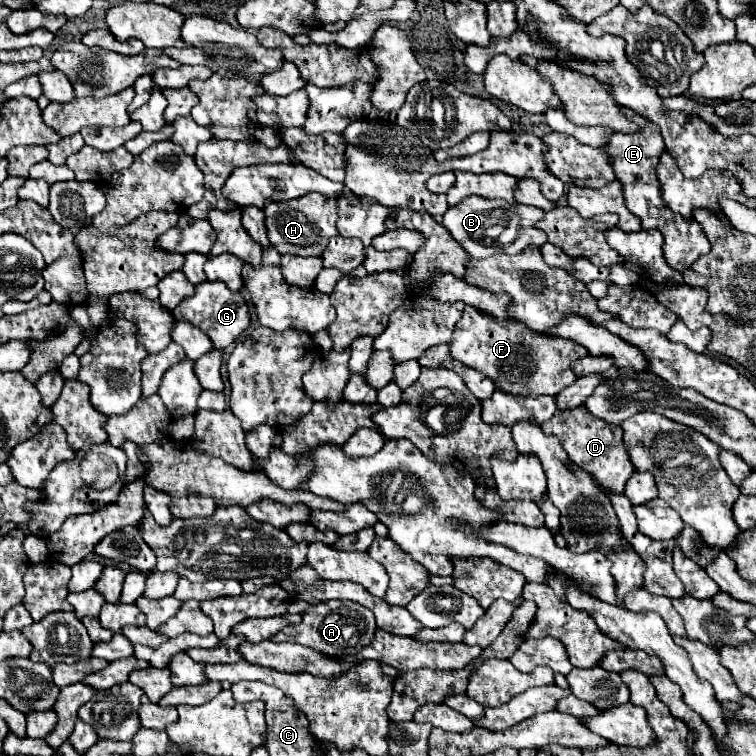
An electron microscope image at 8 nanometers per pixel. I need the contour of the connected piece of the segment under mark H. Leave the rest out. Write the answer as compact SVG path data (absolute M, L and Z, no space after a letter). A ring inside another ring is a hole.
M307 193L291 201L267 201L263 211L269 241L275 249L279 249L279 253L295 253L303 257L321 255L323 249L327 247L327 241L339 233L335 227L337 221L335 197L323 197L321 193Z

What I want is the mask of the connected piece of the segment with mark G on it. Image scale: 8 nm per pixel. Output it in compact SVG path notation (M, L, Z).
M205 281L199 283L195 287L195 295L189 299L183 299L175 309L173 309L173 317L179 321L189 321L195 327L203 329L209 339L213 341L213 345L217 349L225 349L231 343L237 341L237 337L249 327L251 323L251 315L249 315L249 305L245 301L245 297L237 291L229 291L229 287L223 281Z

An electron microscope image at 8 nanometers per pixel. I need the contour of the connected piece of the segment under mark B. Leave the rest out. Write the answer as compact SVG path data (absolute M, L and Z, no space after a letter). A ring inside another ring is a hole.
M467 197L467 201L461 201L455 207L449 207L447 213L443 215L443 227L451 233L451 237L475 259L483 259L495 253L503 251L509 255L515 255L527 249L529 245L541 247L543 243L547 243L547 235L539 233L539 229L535 229L535 219L539 221L539 217L543 217L543 211L537 207L529 207L529 205L519 205L519 203L507 203L507 201L487 201L483 197ZM515 221L515 227L519 233L513 242L503 248L503 245L495 245L497 237L505 231L505 227Z

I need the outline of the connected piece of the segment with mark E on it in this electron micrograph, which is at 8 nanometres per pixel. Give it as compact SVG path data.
M623 109L623 111L627 113L627 117L637 121L637 125L641 129L637 133L613 133L611 141L607 145L607 155L611 157L615 175L623 185L627 207L631 209L631 213L635 213L641 219L643 229L659 229L663 233L663 237L665 237L663 253L665 253L669 267L673 267L675 271L685 271L687 267L691 267L691 263L695 259L705 255L711 249L711 245L709 245L701 225L697 225L693 219L679 217L679 213L671 213L671 209L667 209L667 203L661 197L661 185L657 181L655 167L657 167L661 155L665 153L665 145L663 145L659 127L653 125L651 121L647 121L645 117L633 113L631 109Z

